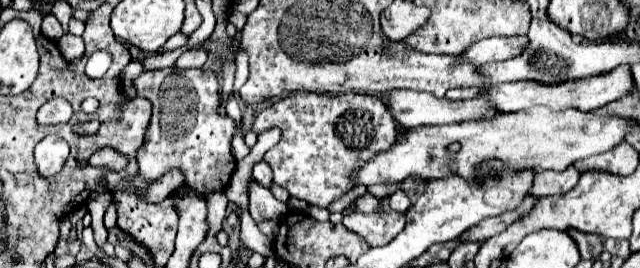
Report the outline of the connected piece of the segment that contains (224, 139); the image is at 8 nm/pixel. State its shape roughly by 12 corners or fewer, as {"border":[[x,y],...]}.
{"border":[[166,67],[134,79],[152,101],[138,167],[180,167],[186,187],[224,189],[234,121],[214,71]]}

